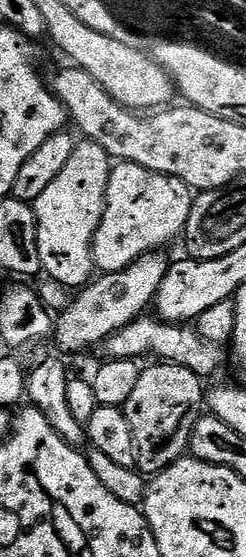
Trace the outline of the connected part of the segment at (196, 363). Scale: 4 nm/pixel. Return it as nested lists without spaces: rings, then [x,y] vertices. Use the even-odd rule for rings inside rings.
[[[142,316],[136,322],[125,326],[119,333],[111,335],[103,343],[103,350],[106,350],[106,355],[114,358],[136,358],[138,360],[144,359],[145,353],[154,354],[157,357],[154,359],[162,363],[182,366],[202,376],[215,373],[224,362],[227,362],[226,351],[215,344],[204,342],[197,335],[196,329],[185,324],[163,322],[156,316]]]

